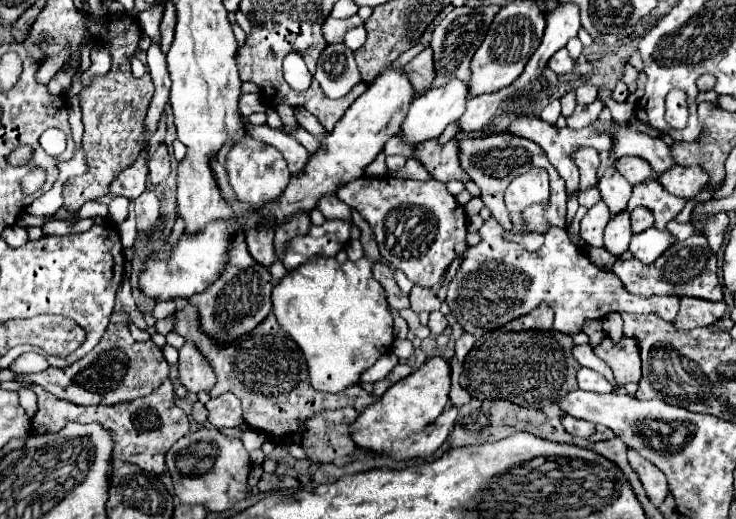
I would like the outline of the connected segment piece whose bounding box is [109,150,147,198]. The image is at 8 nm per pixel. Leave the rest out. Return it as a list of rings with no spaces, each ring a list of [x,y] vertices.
[[[147,150],[139,154],[139,160],[123,170],[117,180],[111,184],[113,188],[109,190],[115,196],[125,196],[125,198],[135,198],[141,196],[145,190],[145,178],[147,178]]]

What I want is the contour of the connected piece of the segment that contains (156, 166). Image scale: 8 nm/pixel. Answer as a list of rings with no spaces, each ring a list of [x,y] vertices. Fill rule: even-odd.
[[[163,144],[163,146],[159,146],[155,150],[155,154],[149,160],[149,178],[151,178],[153,184],[159,184],[159,182],[163,182],[169,176],[169,172],[171,172],[169,156],[167,156],[167,148]]]

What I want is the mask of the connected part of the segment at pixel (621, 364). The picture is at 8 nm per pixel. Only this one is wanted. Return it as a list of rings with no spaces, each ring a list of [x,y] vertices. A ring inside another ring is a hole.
[[[603,338],[603,342],[595,348],[595,354],[611,366],[617,386],[639,382],[641,358],[639,358],[637,340],[621,338],[621,342],[611,342],[609,338]]]

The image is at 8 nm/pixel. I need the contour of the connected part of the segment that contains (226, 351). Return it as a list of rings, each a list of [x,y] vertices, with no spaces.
[[[187,304],[187,308],[183,308],[181,312],[175,312],[175,316],[175,332],[181,334],[185,340],[195,342],[215,368],[217,384],[213,386],[211,396],[215,398],[217,394],[233,392],[241,400],[243,420],[255,430],[267,432],[269,438],[283,438],[285,434],[301,432],[303,424],[299,422],[299,418],[313,416],[317,410],[353,406],[357,412],[361,412],[375,402],[375,396],[367,394],[359,384],[349,386],[345,392],[337,394],[315,390],[309,382],[301,348],[293,342],[293,338],[289,338],[289,334],[285,334],[285,330],[281,330],[273,314],[269,314],[269,318],[265,318],[265,322],[257,326],[257,330],[251,330],[249,334],[245,334],[245,338],[237,338],[235,344],[225,346],[213,346],[213,338],[205,338],[205,334],[201,334],[197,308],[193,304]]]

